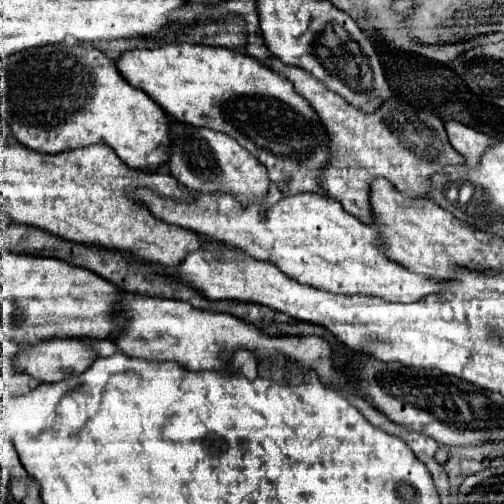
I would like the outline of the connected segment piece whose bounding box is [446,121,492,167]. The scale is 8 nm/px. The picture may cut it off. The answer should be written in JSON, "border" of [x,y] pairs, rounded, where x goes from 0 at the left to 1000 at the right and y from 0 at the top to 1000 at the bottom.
{"border":[[[889,240],[885,264],[889,264],[893,288],[925,315],[929,331],[940,331],[952,319],[956,304],[964,300],[964,288],[976,284],[968,268],[960,268],[937,252],[925,252],[909,240]]]}

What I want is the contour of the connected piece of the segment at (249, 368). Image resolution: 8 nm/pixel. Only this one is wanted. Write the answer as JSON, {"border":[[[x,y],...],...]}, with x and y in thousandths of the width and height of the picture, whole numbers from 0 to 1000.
{"border":[[[472,688],[460,708],[464,708],[464,716],[460,716],[464,732],[468,732],[468,736],[480,736],[488,752],[500,756],[500,752],[512,744],[512,736],[508,736],[508,732],[512,732],[512,716],[504,716],[508,704],[504,704],[500,696]]]}

